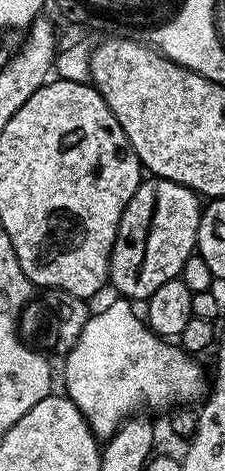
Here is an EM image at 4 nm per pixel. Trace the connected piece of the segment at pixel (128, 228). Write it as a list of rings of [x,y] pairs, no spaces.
[[[148,177],[141,182],[139,189],[130,197],[130,205],[122,213],[122,221],[118,225],[116,240],[112,246],[112,256],[108,262],[108,278],[110,287],[116,290],[117,296],[129,301],[146,301],[158,289],[158,285],[166,285],[166,281],[177,278],[186,265],[186,261],[196,251],[196,238],[202,210],[201,196],[191,191],[186,185],[178,185],[174,181],[166,181]]]

